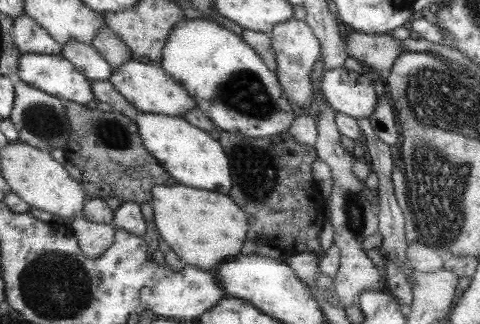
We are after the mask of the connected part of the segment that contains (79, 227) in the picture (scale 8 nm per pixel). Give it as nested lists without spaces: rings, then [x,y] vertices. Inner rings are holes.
[[[83,214],[75,216],[70,227],[75,238],[79,240],[83,252],[92,259],[98,259],[116,241],[117,228],[115,226],[87,220]]]

